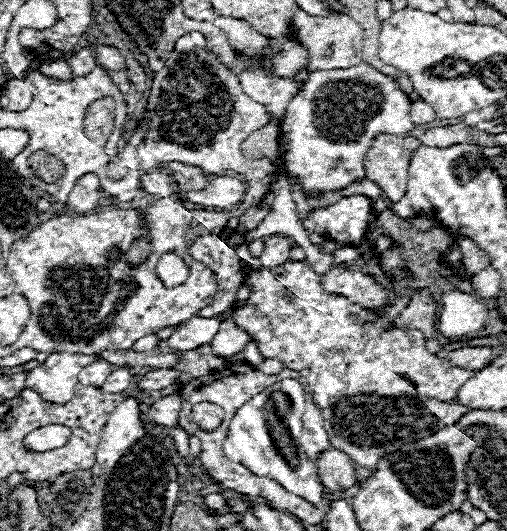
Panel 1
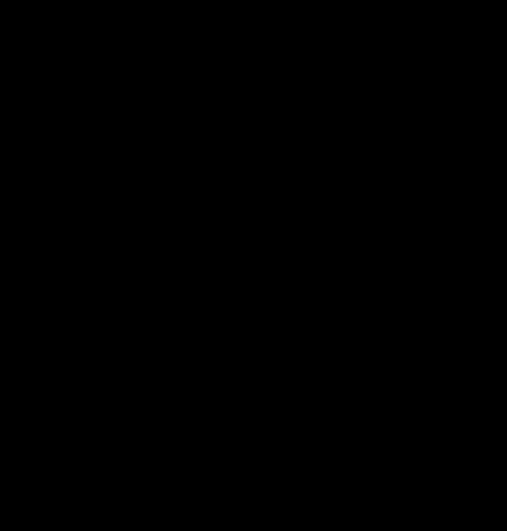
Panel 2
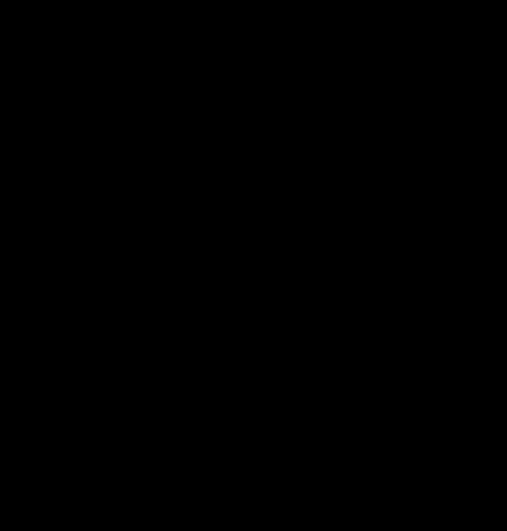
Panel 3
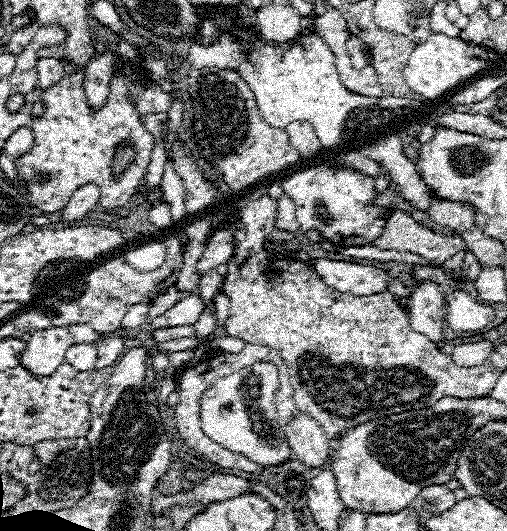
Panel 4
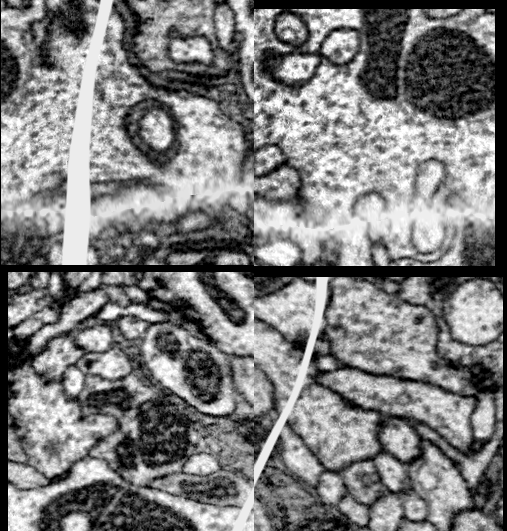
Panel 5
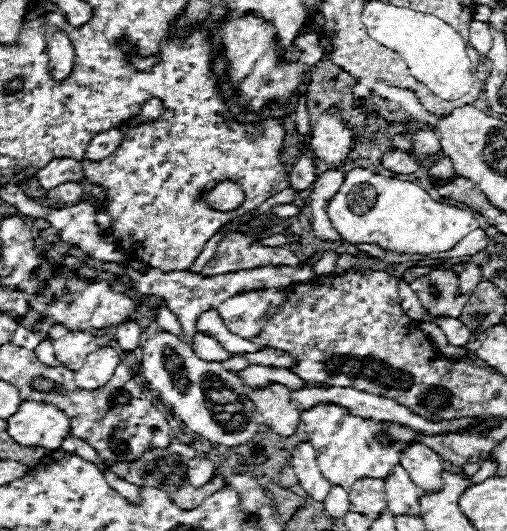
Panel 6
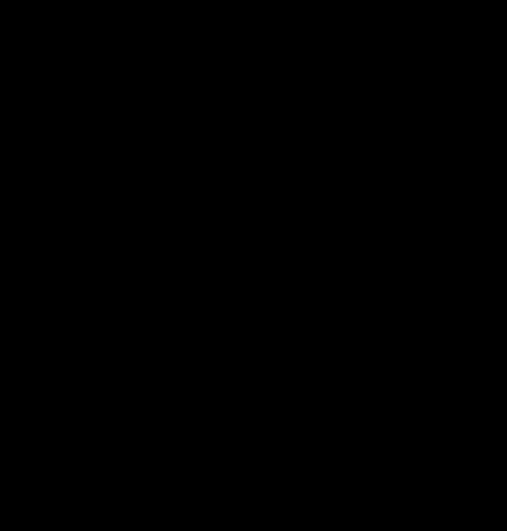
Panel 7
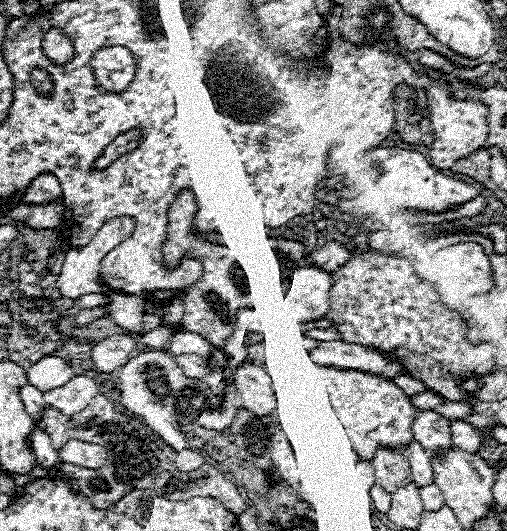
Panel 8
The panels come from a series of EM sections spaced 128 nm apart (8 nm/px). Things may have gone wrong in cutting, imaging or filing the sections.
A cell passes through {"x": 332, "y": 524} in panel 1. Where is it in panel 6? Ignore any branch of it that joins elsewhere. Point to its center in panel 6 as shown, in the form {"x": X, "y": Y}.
{"x": 305, "y": 458}

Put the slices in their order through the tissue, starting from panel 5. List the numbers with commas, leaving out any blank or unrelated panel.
5, 8, 6, 4, 1

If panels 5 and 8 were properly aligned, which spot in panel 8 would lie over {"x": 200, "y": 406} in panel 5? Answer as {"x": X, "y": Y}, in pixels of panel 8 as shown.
{"x": 176, "y": 431}

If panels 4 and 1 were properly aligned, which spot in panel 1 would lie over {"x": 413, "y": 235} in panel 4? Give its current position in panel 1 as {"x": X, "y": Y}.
{"x": 410, "y": 240}

